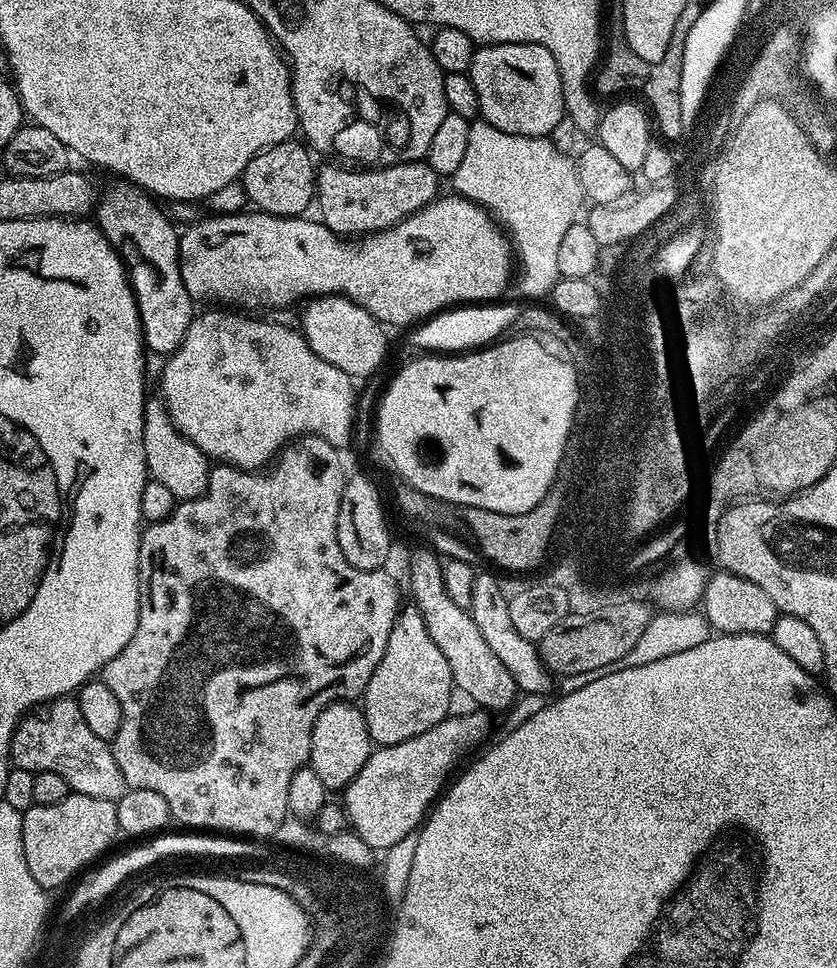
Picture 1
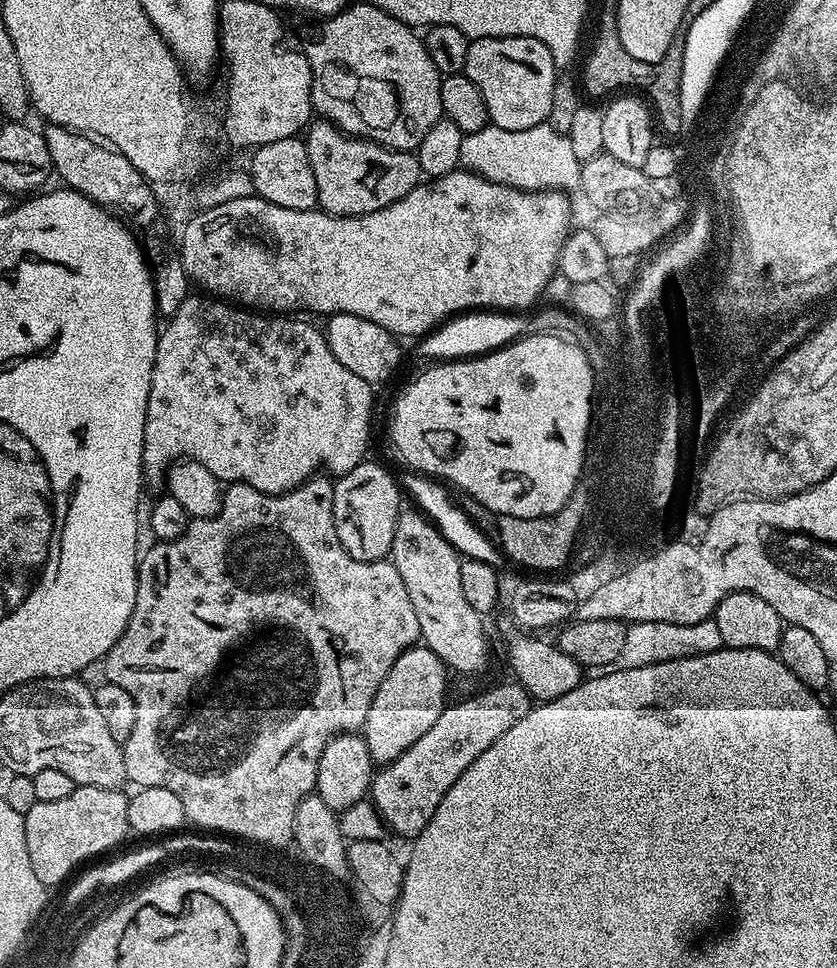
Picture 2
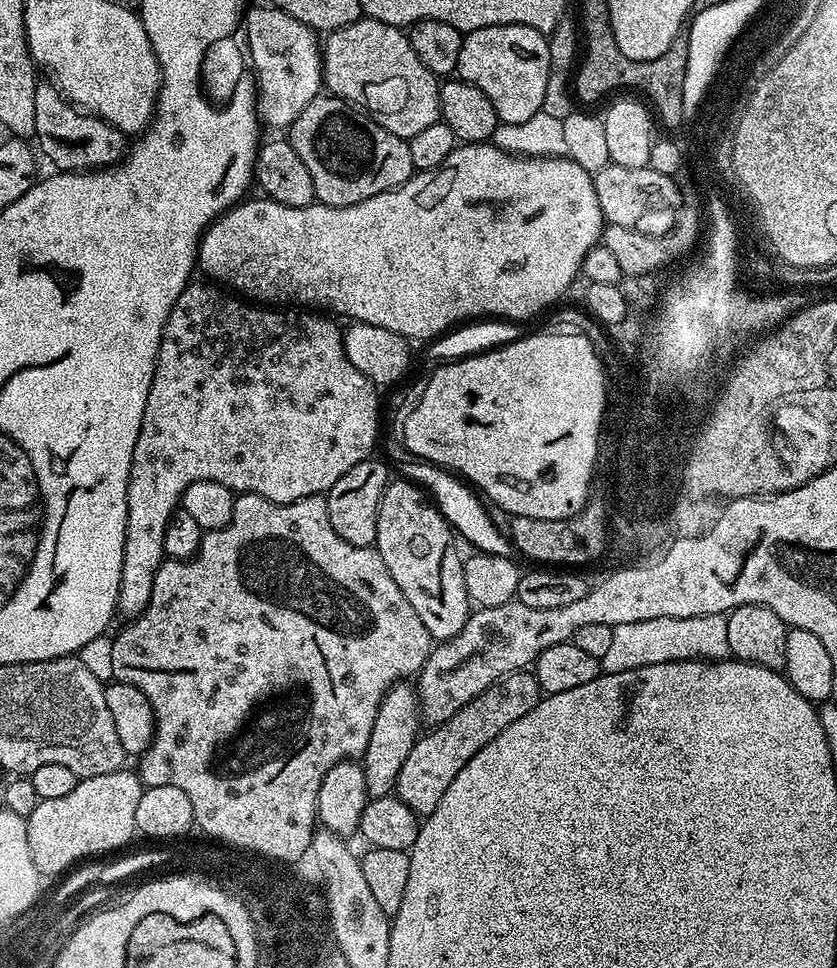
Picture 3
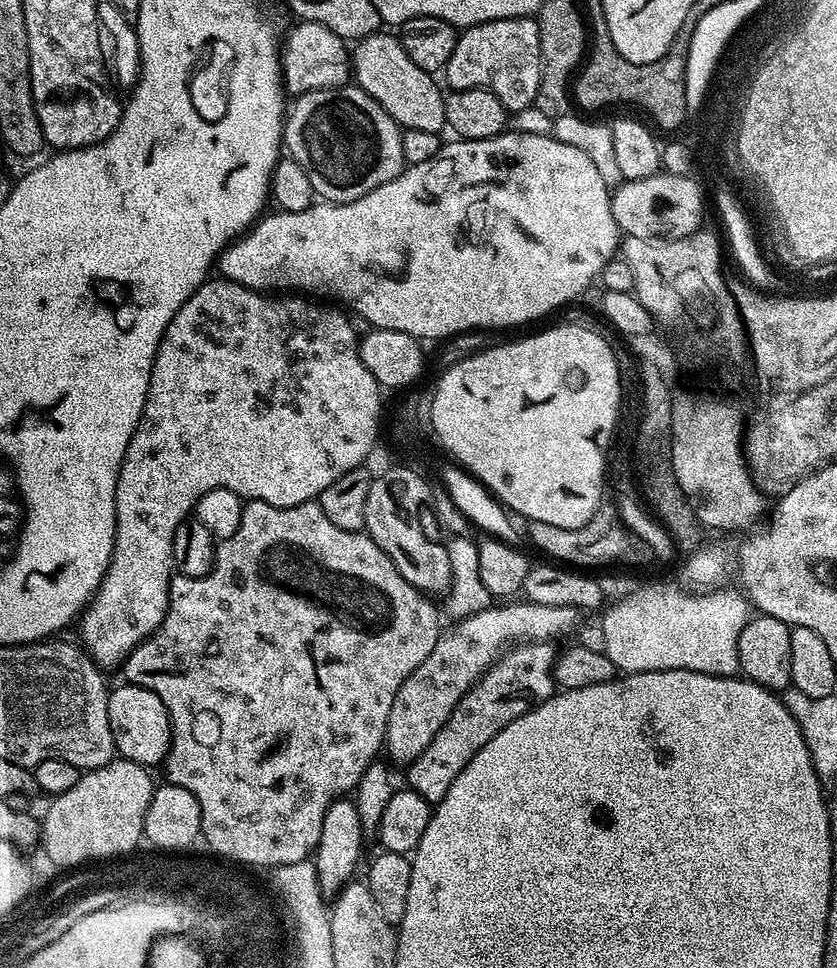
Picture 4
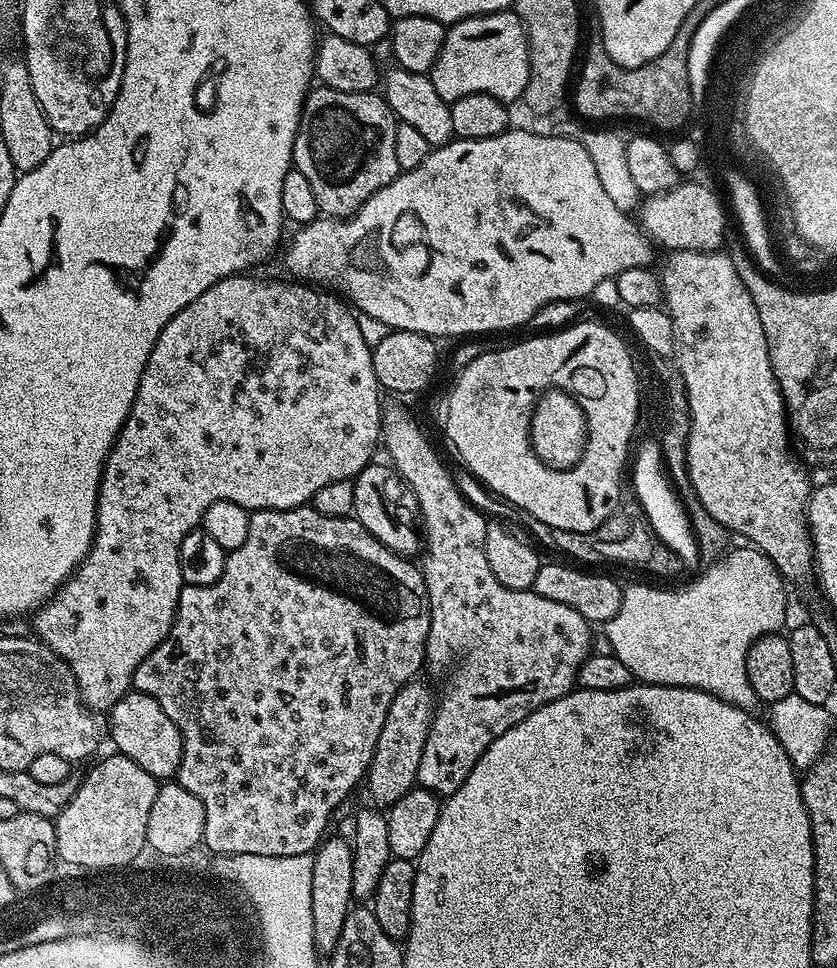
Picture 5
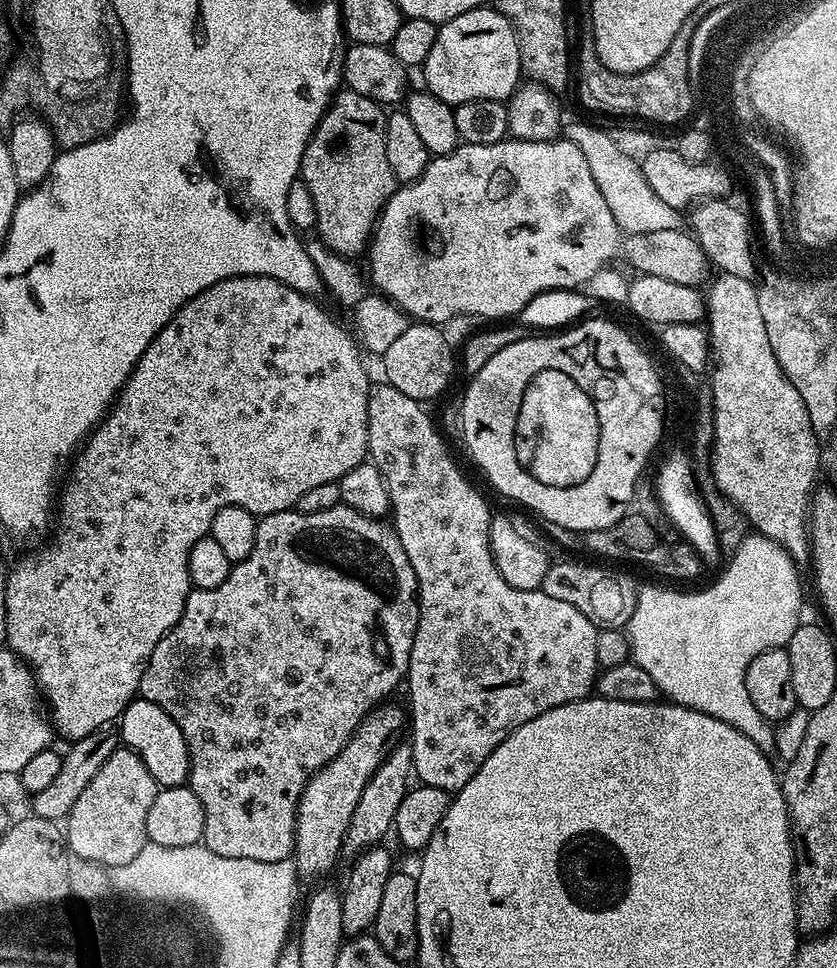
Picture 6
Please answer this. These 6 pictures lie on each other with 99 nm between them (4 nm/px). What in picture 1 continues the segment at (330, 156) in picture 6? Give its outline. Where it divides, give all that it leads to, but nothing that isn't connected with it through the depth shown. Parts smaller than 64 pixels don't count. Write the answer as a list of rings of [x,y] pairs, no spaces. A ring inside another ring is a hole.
[[[412,160],[409,164],[372,166],[367,170],[341,166],[336,162],[324,163],[328,164],[321,163],[316,174],[314,204],[317,209],[320,207],[318,216],[323,224],[345,238],[363,238],[369,232],[393,228],[398,222],[414,215],[419,208],[431,204],[441,191],[441,177],[427,162],[419,160]]]

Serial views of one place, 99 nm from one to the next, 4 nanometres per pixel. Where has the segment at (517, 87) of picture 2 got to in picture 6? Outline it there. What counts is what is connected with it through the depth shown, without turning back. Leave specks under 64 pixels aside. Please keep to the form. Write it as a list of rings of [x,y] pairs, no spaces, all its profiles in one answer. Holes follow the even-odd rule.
[[[495,7],[475,8],[439,25],[434,47],[422,65],[427,91],[457,106],[475,100],[507,101],[522,80],[516,31]]]

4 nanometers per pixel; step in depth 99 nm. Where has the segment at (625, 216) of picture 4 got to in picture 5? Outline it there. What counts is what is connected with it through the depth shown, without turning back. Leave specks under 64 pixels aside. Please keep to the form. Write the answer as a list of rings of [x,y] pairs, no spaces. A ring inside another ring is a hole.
[[[680,182],[677,183],[676,187],[671,188],[669,192],[647,197],[639,205],[638,213],[640,212],[640,216],[638,215],[638,220],[644,231],[647,232],[648,237],[657,245],[662,244],[666,250],[675,250],[677,252],[715,252],[725,247],[723,245],[724,231],[728,228],[728,220],[724,217],[726,204],[723,199],[721,200],[704,184],[684,184],[684,182]]]

